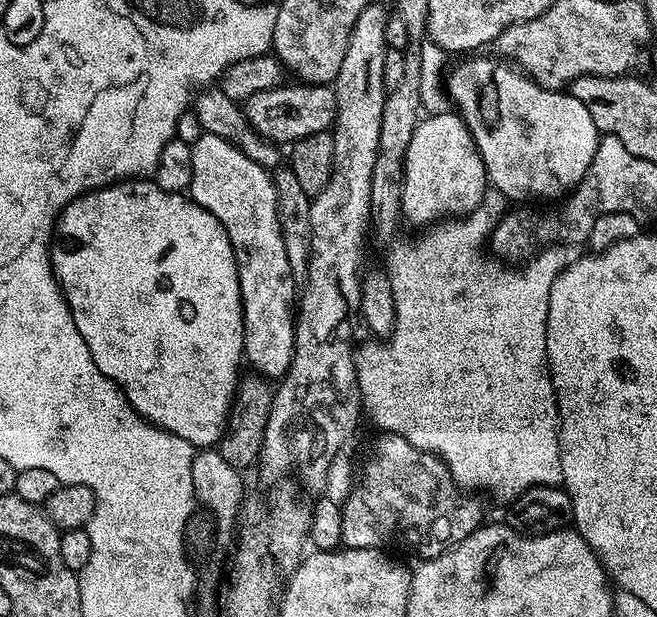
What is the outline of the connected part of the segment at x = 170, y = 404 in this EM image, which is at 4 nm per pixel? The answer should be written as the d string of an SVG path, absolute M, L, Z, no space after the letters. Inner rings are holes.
M124 178L91 192L83 192L60 211L50 241L50 261L60 293L64 295L64 301L74 318L74 326L78 326L78 334L82 334L82 338L86 338L86 346L90 346L94 366L98 366L98 370L102 370L106 378L119 386L128 400L128 405L148 423L190 442L197 449L211 449L219 445L228 421L229 408L236 395L238 379L242 374L239 364L240 360L242 364L244 356L244 311L240 305L240 283L234 250L218 218L214 218L214 214L198 206L187 195L167 193L151 179Z

